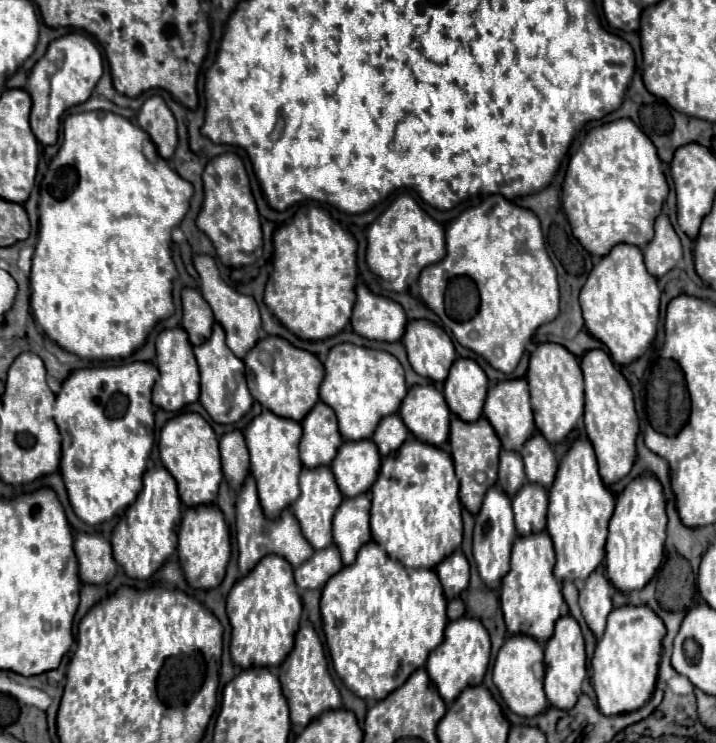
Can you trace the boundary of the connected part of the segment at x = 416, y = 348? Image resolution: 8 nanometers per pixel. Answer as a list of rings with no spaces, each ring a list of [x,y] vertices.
[[[409,320],[405,336],[403,336],[403,344],[407,350],[409,362],[417,374],[421,374],[433,382],[445,382],[449,366],[455,362],[457,356],[455,356],[455,348],[453,348],[449,334],[441,326],[429,322],[429,320]]]

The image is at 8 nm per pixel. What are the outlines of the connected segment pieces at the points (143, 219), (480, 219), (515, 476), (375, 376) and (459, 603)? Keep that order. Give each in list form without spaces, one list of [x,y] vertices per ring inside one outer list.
[[[79,112],[71,114],[63,122],[63,144],[57,152],[57,156],[51,160],[49,170],[43,178],[41,186],[41,200],[39,200],[39,242],[33,254],[33,266],[30,272],[31,286],[31,312],[37,324],[43,328],[43,332],[61,348],[67,352],[79,356],[79,358],[89,358],[89,360],[119,360],[131,356],[147,338],[149,330],[163,318],[169,318],[173,314],[173,300],[171,300],[171,284],[177,276],[175,264],[171,260],[171,232],[173,228],[183,220],[183,216],[189,210],[189,200],[193,196],[193,186],[191,182],[183,180],[161,156],[157,162],[151,162],[143,156],[143,140],[147,134],[131,124],[127,118],[113,114],[113,112]]]
[[[501,194],[487,196],[479,206],[465,210],[445,232],[447,238],[447,256],[427,266],[419,278],[419,290],[423,302],[441,318],[441,322],[451,328],[453,336],[461,346],[471,348],[479,356],[483,356],[491,366],[509,374],[519,364],[525,344],[533,336],[533,332],[557,318],[559,314],[559,286],[555,266],[545,250],[545,240],[541,232],[541,224],[535,212],[529,208],[521,208]]]
[[[501,450],[497,484],[507,496],[515,496],[515,492],[525,484],[525,468],[517,450]]]
[[[349,342],[337,344],[329,350],[325,360],[325,380],[321,384],[319,396],[335,410],[339,432],[345,440],[371,438],[375,426],[379,424],[379,418],[395,414],[405,394],[405,372],[393,354],[385,350],[355,346]]]
[[[461,598],[449,600],[449,604],[447,604],[447,616],[449,616],[449,620],[457,620],[457,618],[461,618],[463,614],[465,614],[465,604],[463,604],[463,600],[461,600]]]

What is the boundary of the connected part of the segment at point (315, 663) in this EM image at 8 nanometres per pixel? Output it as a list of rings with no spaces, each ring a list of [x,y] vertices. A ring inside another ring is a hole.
[[[309,620],[301,622],[301,628],[295,636],[295,646],[291,654],[279,666],[279,680],[283,686],[283,694],[287,696],[287,702],[289,702],[293,724],[307,726],[321,712],[331,710],[331,708],[341,708],[341,694],[329,674],[329,664],[325,658],[323,644]]]

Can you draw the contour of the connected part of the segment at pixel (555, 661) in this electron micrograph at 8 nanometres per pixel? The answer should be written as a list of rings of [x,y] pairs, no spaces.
[[[571,614],[561,616],[555,624],[555,634],[545,644],[545,694],[549,698],[549,704],[561,710],[573,708],[577,696],[581,694],[581,684],[585,680],[585,674],[587,674],[587,664],[585,664],[585,642],[581,628]]]

